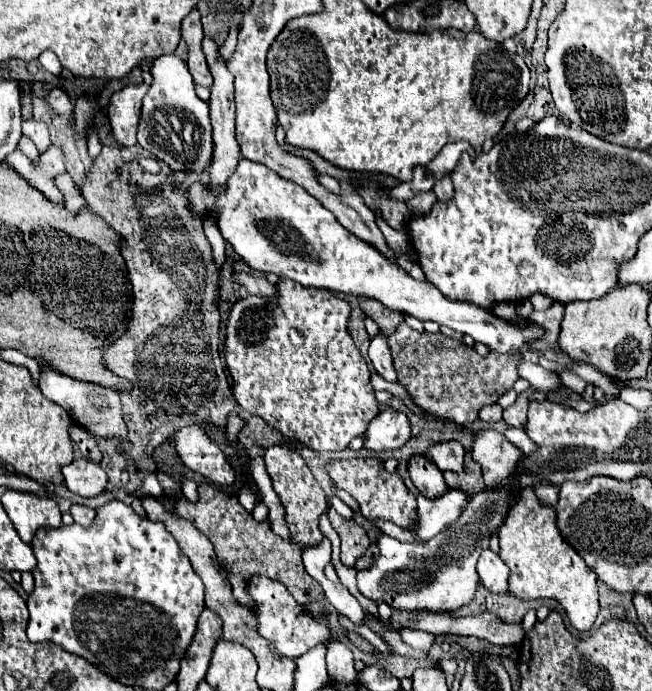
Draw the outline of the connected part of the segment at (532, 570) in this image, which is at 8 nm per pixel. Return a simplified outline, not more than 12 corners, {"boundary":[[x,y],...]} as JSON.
{"boundary":[[518,487],[498,527],[508,591],[552,597],[588,631],[598,577],[556,509]]}

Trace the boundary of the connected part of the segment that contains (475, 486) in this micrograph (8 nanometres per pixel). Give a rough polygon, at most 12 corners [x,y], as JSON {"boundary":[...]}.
{"boundary":[[466,451],[464,471],[444,471],[448,487],[484,491],[482,471]]}

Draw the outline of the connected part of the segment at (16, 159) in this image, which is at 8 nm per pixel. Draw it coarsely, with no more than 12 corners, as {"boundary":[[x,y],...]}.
{"boundary":[[50,145],[38,163],[20,149],[6,163],[54,205],[66,205],[54,179],[66,173],[64,151]]}

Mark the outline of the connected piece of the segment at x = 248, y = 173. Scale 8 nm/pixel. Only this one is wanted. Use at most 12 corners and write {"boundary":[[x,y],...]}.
{"boundary":[[240,157],[194,215],[256,271],[376,299],[514,355],[526,319],[454,303],[344,229],[308,191]]}

